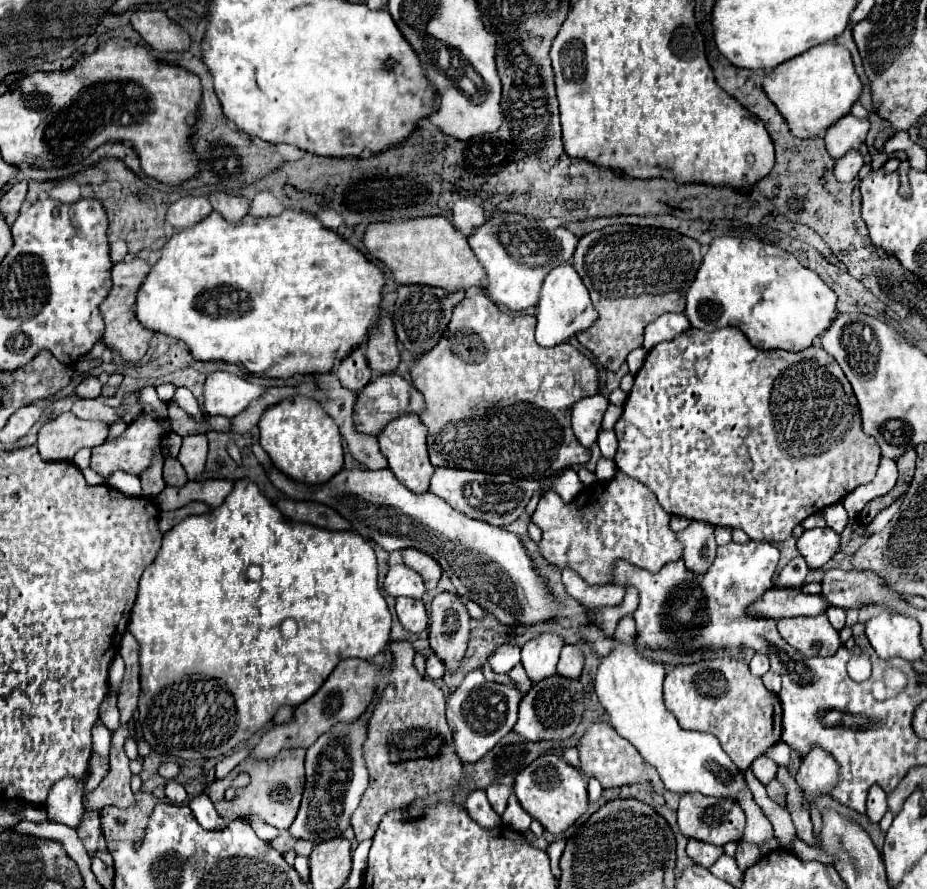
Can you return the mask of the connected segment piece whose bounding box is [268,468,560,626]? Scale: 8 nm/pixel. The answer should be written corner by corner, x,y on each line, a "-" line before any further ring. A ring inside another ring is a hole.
272,468
268,476
278,490
294,500
312,500
334,508
352,524
352,530
366,540
372,538
388,552
418,548
430,554
448,574
460,596
480,604
504,626
542,624
558,614
560,600
552,592
548,580
536,570
534,560
518,534
472,520
430,492
410,492
392,476
388,468
378,472
344,468
332,480
318,486
294,482
276,468

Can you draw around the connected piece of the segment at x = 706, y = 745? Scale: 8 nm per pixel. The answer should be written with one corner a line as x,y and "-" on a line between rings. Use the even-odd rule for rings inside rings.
614,640
610,654
600,658
594,690
610,718
610,724
642,754
650,766
658,770
670,792
700,792
704,796
732,798
738,802
738,794
748,790
744,774
738,772
730,756
726,756
716,736
682,730
676,718
666,712
662,702
664,674
664,664
640,656
634,642

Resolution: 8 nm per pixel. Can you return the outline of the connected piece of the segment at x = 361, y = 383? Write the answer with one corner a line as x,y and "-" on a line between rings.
364,344
350,350
350,354
340,362
336,374
342,382
342,386
346,386
348,390
354,390
354,392
360,392
370,382
372,370
364,356

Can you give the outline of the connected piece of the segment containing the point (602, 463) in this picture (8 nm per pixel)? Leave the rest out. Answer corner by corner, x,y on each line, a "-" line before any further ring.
600,458
598,460
598,468
596,468
596,478
600,480
600,482
610,482
612,480
612,476
614,476
614,472
616,472
616,466
614,466
614,462
612,460
606,460
606,458

